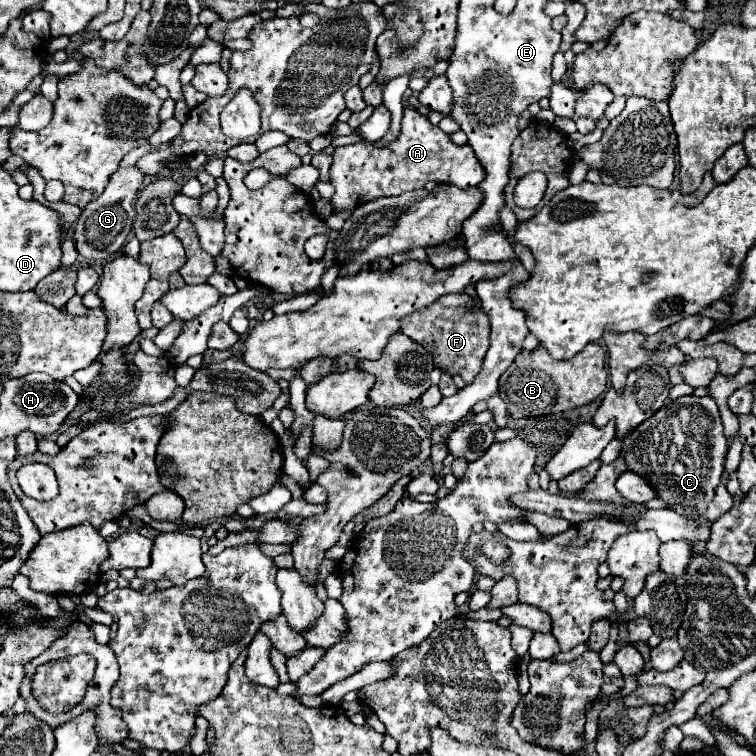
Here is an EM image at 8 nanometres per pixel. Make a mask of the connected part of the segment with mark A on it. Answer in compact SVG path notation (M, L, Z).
M406 108L400 136L388 148L376 148L372 142L356 142L336 148L330 166L330 182L336 192L330 202L334 210L348 210L378 196L400 196L408 190L424 188L430 180L438 184L454 184L458 188L472 188L478 186L484 176L486 170L468 144L452 144L450 138L438 126L430 124L426 116L414 108Z

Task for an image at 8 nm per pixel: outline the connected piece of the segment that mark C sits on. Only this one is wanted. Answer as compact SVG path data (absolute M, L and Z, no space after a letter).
M682 396L670 406L660 408L626 436L620 456L626 460L628 470L648 478L658 498L668 502L672 510L684 512L684 516L704 516L704 508L712 500L714 488L720 484L726 452L724 426L714 398Z

